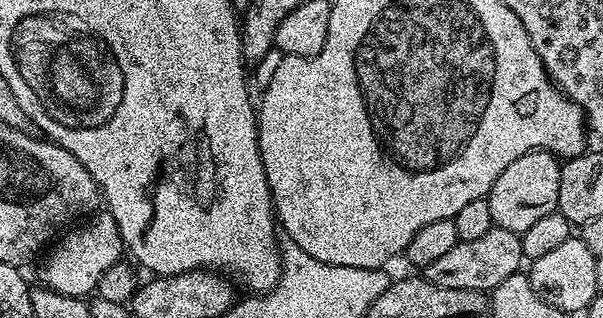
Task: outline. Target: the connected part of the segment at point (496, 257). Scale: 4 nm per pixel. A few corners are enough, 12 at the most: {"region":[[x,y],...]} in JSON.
{"region":[[492,226],[460,240],[425,278],[490,293],[524,264],[522,235]]}

